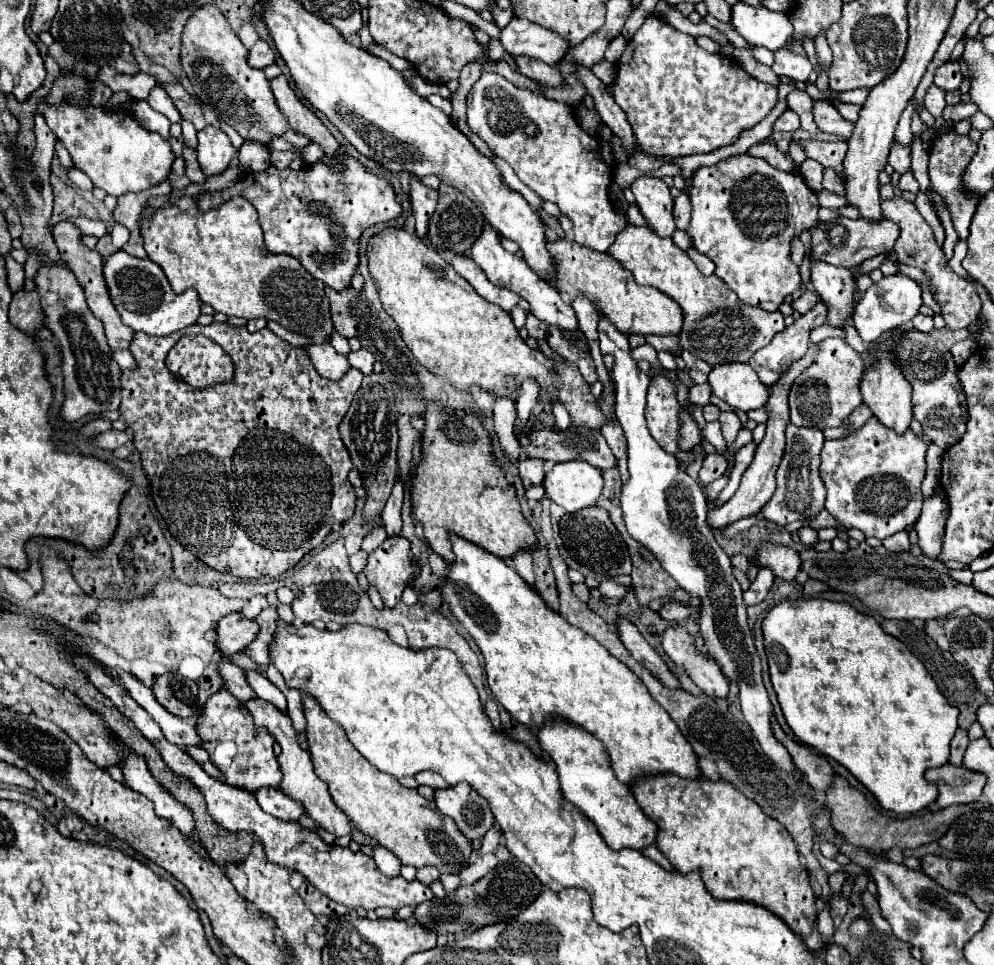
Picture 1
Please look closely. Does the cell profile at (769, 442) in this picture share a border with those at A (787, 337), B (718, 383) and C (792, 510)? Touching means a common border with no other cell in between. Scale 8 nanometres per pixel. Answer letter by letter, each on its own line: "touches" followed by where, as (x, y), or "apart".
A: touches (789, 366)
B: touches (767, 397)
C: touches (776, 469)

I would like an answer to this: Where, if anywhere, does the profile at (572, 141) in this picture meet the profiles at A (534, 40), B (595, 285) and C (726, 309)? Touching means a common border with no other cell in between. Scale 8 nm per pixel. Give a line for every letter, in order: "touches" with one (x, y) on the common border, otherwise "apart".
A: apart
B: touches (588, 247)
C: touches (615, 237)

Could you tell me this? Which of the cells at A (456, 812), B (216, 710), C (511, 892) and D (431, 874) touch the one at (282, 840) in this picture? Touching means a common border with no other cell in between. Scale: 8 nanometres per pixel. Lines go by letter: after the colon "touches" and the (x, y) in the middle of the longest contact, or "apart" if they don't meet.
A: apart
B: touches (238, 787)
C: touches (423, 902)
D: touches (422, 881)

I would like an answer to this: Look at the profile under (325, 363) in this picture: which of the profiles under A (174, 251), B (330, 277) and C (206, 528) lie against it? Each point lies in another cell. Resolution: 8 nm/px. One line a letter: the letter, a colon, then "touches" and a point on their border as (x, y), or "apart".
A: touches (319, 344)
B: apart
C: touches (318, 372)

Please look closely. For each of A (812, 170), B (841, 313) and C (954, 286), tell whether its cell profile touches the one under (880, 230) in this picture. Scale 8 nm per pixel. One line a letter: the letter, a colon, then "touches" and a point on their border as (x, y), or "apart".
A: apart
B: touches (829, 263)
C: touches (898, 233)

